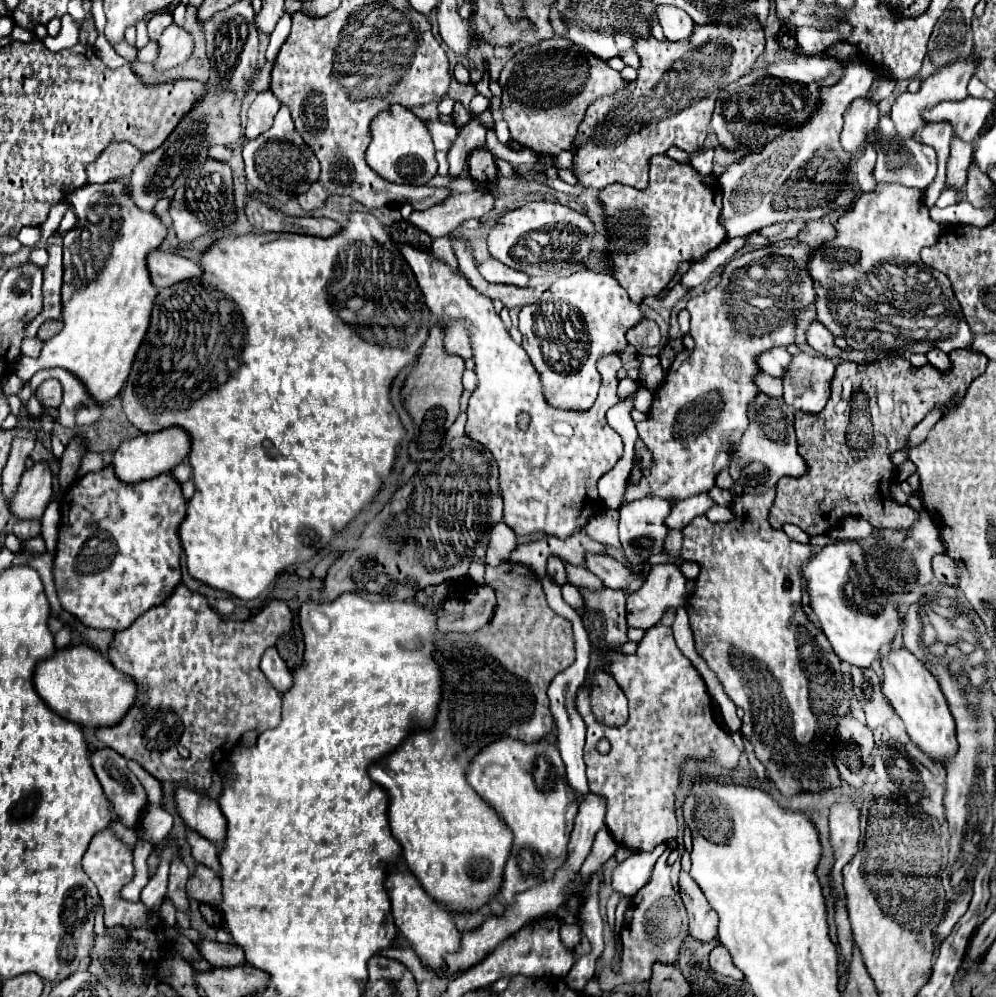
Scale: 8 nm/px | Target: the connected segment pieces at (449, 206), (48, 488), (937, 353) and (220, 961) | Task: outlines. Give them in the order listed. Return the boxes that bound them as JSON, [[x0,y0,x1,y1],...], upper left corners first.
[[410,190,494,238],[10,462,52,520],[926,350,952,370],[198,940,244,968]]

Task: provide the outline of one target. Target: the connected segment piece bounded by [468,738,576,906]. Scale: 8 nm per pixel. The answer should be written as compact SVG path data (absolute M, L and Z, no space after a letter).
M512 738L492 742L470 764L470 786L498 812L514 832L512 854L504 870L502 898L506 906L516 902L516 894L548 882L568 860L568 842L576 812L576 792L568 784L560 752L550 742L522 744Z

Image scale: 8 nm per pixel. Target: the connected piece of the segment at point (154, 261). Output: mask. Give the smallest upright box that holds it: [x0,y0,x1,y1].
[148,250,202,290]

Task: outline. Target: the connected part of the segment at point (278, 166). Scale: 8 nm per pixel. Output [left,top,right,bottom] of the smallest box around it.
[244,106,320,204]

